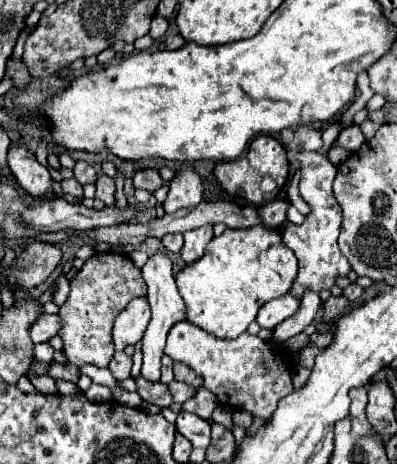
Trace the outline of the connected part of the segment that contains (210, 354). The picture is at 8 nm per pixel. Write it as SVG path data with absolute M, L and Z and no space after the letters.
M182 321L170 329L164 353L172 357L172 361L186 363L190 369L202 375L204 387L210 389L222 405L250 411L264 421L270 419L276 403L294 391L286 353L272 351L268 341L262 341L250 333L242 333L236 339L218 339L198 329L190 321Z

